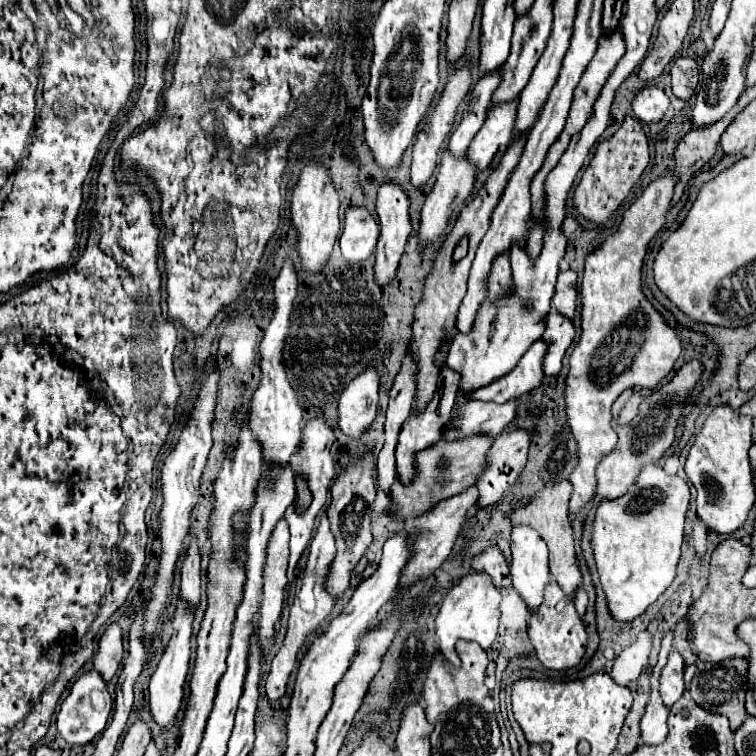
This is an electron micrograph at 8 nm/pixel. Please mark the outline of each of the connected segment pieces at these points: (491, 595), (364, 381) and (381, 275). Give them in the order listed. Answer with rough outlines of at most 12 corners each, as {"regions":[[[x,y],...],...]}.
{"regions":[[[487,574],[463,576],[435,620],[439,654],[453,666],[459,640],[487,650],[501,592]],[[371,366],[339,398],[339,430],[361,438],[377,414]],[[399,186],[377,194],[381,234],[375,284],[397,276],[411,234],[409,200]]]}

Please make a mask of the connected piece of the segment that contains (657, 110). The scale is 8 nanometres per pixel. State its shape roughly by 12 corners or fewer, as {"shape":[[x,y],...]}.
{"shape":[[657,86],[635,94],[633,112],[645,124],[661,122],[669,96]]}

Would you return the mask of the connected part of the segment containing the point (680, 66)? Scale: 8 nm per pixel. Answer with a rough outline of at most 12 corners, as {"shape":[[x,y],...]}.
{"shape":[[677,58],[671,66],[671,88],[689,100],[697,86],[697,62]]}

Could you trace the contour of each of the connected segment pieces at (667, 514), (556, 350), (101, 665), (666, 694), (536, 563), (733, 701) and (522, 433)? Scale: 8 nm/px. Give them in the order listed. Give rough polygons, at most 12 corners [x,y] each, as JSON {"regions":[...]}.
{"regions":[[[647,464],[595,514],[613,618],[675,580],[689,486]],[[555,308],[543,338],[549,344],[545,374],[561,372],[575,326]],[[107,626],[95,654],[95,670],[109,684],[123,658],[123,632]],[[673,650],[661,672],[661,698],[673,706],[685,692],[683,658]],[[527,526],[511,534],[511,578],[529,612],[551,580],[549,550]],[[747,658],[699,662],[689,694],[727,716],[733,732],[745,712]],[[499,434],[489,468],[477,478],[479,502],[489,506],[515,486],[527,464],[531,434]]]}

